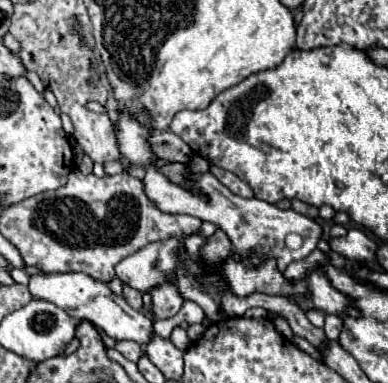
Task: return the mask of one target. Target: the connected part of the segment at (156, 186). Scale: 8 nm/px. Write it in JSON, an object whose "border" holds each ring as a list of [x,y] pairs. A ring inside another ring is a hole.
{"border":[[[155,161],[153,165],[145,167],[145,177],[143,177],[143,187],[145,195],[149,197],[151,203],[163,213],[187,213],[193,217],[199,217],[203,221],[215,223],[219,229],[227,233],[227,237],[233,243],[233,249],[237,253],[249,253],[251,249],[257,253],[263,253],[263,257],[277,257],[279,271],[283,271],[289,263],[297,259],[305,259],[315,247],[321,237],[321,227],[305,217],[295,213],[293,209],[279,209],[276,204],[261,201],[261,199],[243,199],[239,195],[233,195],[223,183],[219,183],[211,173],[193,173],[185,171],[185,183],[175,183],[171,181],[161,167],[169,165],[167,161]],[[289,233],[299,233],[303,237],[303,245],[297,251],[291,251],[285,247],[285,237]]]}

